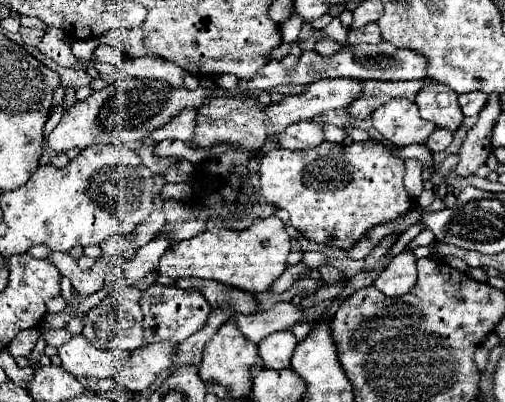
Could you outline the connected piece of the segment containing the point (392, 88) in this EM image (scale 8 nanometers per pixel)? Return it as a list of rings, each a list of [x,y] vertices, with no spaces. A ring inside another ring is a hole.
[[[425,79],[421,81],[363,81],[361,95],[355,99],[355,103],[347,107],[347,115],[359,121],[369,117],[373,109],[387,103],[389,99],[405,97],[413,101],[417,93],[423,89],[423,83],[427,81]]]

